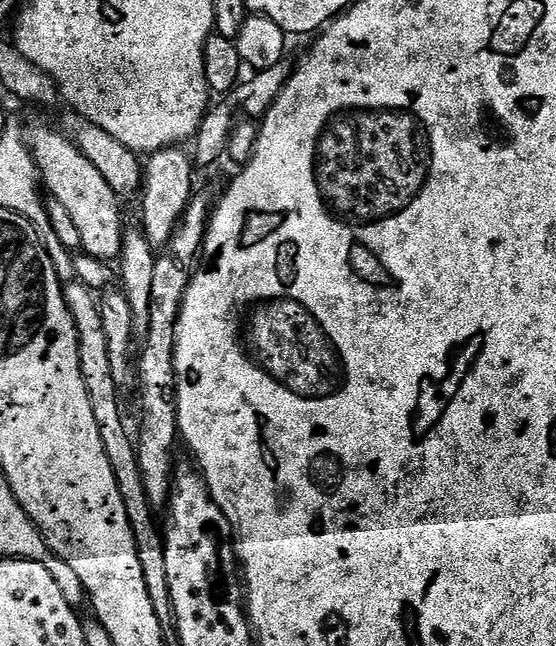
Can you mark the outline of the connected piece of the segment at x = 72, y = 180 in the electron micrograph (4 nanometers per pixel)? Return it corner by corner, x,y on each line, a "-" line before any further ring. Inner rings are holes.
36,128
26,143
36,163
36,170
43,187
48,188
51,199
62,202
78,229
80,248
83,255
93,256
105,262
112,262
119,257
120,248
124,244
124,216
120,213
121,197
110,190
110,185
96,167
86,159
76,145
68,139
63,131
55,132
52,128

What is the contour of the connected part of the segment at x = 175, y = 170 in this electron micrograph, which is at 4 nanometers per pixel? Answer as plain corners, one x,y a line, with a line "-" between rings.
183,147
163,148
160,152
151,153
143,165
144,182
140,200
140,220
144,237
148,245
154,250
167,248
186,206
190,202
194,185
192,185
192,172
194,173
194,160
191,155
184,153

